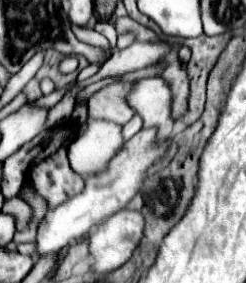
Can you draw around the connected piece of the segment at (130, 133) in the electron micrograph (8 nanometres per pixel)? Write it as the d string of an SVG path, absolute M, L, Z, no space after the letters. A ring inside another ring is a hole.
M135 116L131 122L127 122L127 124L123 126L123 140L127 142L129 138L133 138L133 136L141 130L141 124L143 124L143 122L141 122L139 116Z

